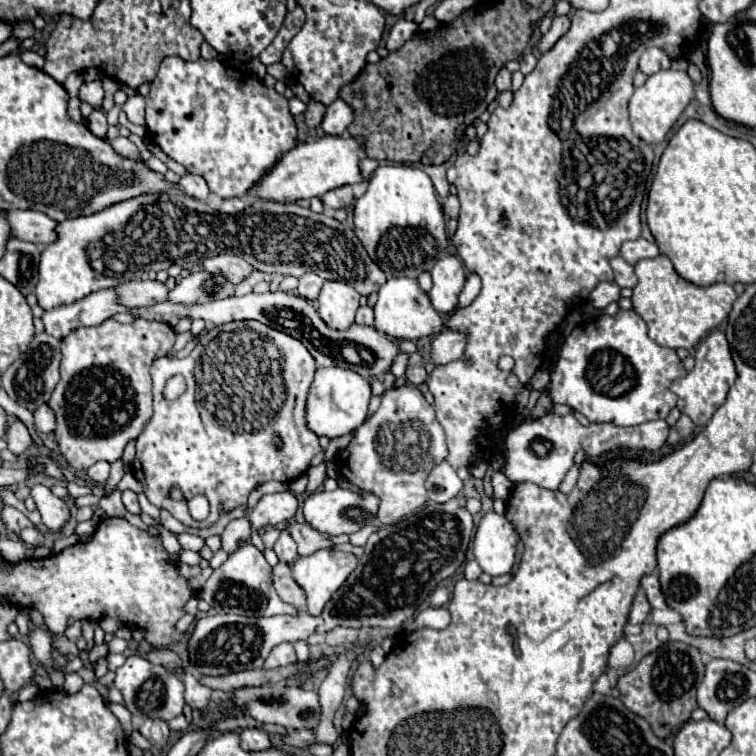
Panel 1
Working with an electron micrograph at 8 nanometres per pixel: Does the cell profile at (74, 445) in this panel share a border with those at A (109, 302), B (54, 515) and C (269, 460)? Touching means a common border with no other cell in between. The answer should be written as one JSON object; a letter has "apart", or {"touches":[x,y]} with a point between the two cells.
{"A":{"touches":[87,326]},"B":"apart","C":{"touches":[150,418]}}

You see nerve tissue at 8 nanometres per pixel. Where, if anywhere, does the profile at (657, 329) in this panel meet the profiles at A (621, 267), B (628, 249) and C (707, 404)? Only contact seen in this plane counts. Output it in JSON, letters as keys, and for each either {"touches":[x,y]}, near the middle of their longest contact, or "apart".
{"A":{"touches":[636,276]},"B":{"touches":[646,257]},"C":{"touches":[704,337]}}

